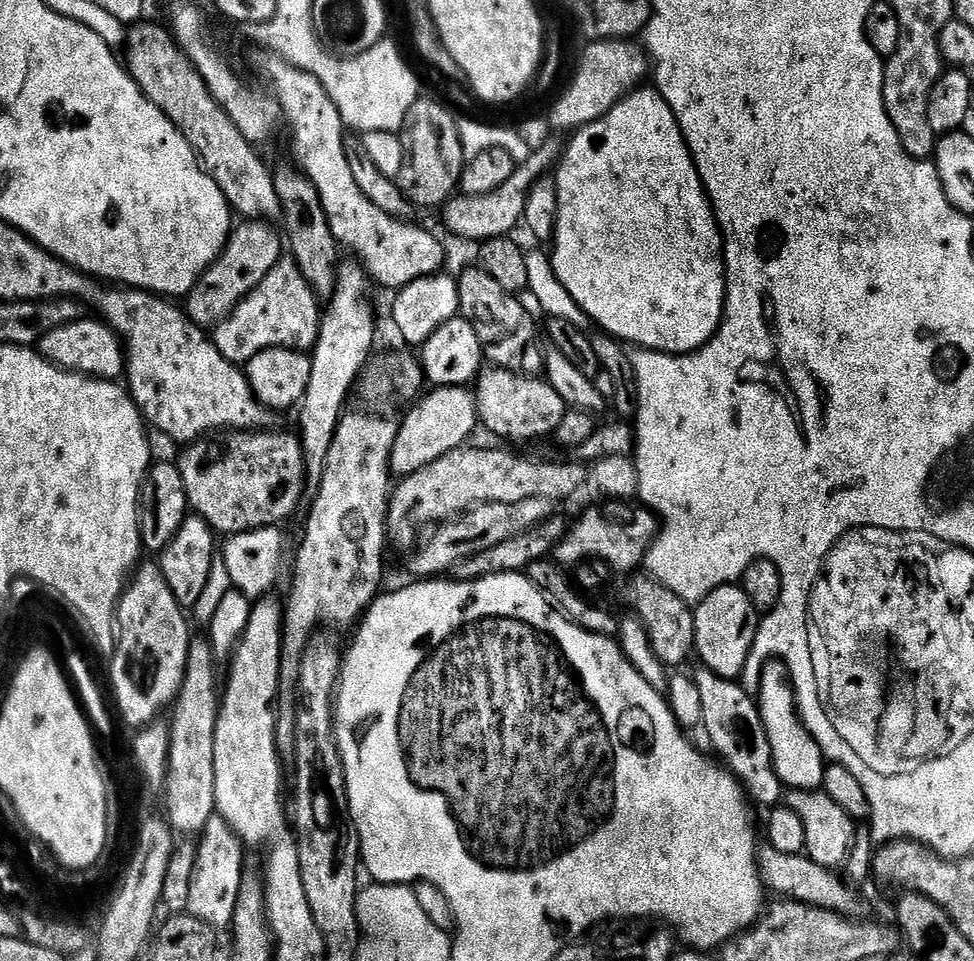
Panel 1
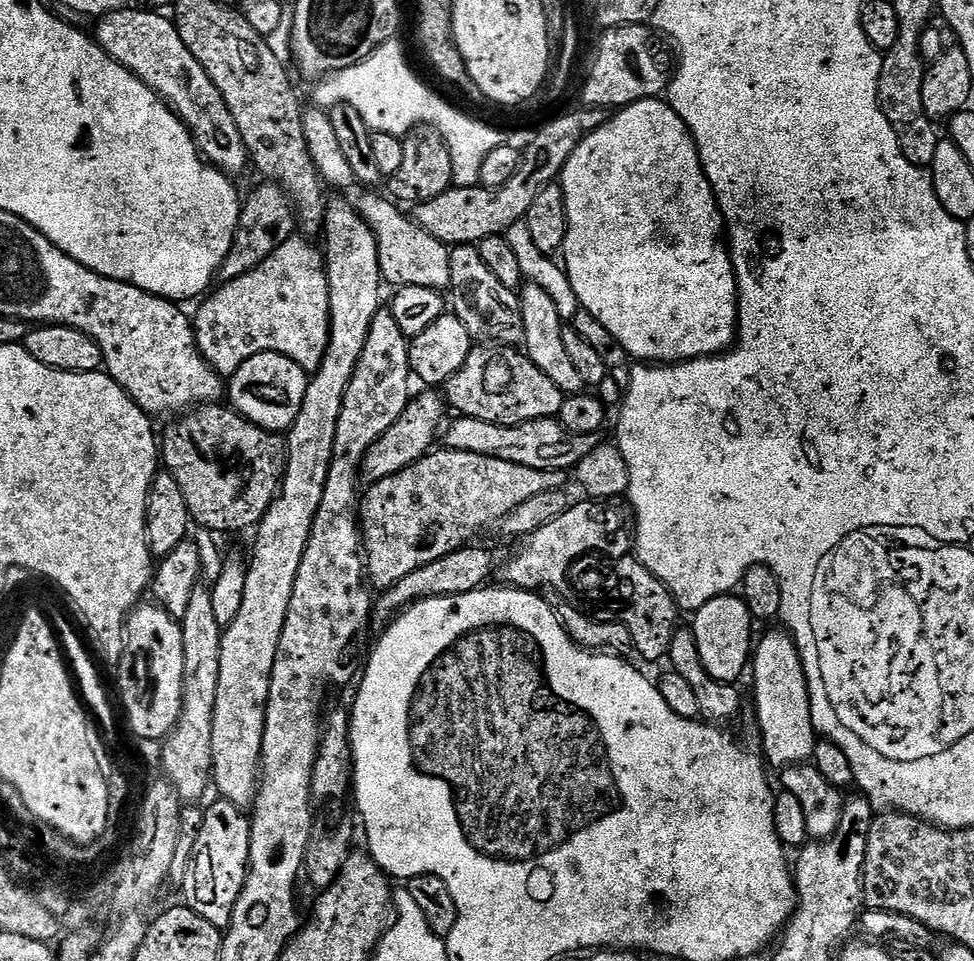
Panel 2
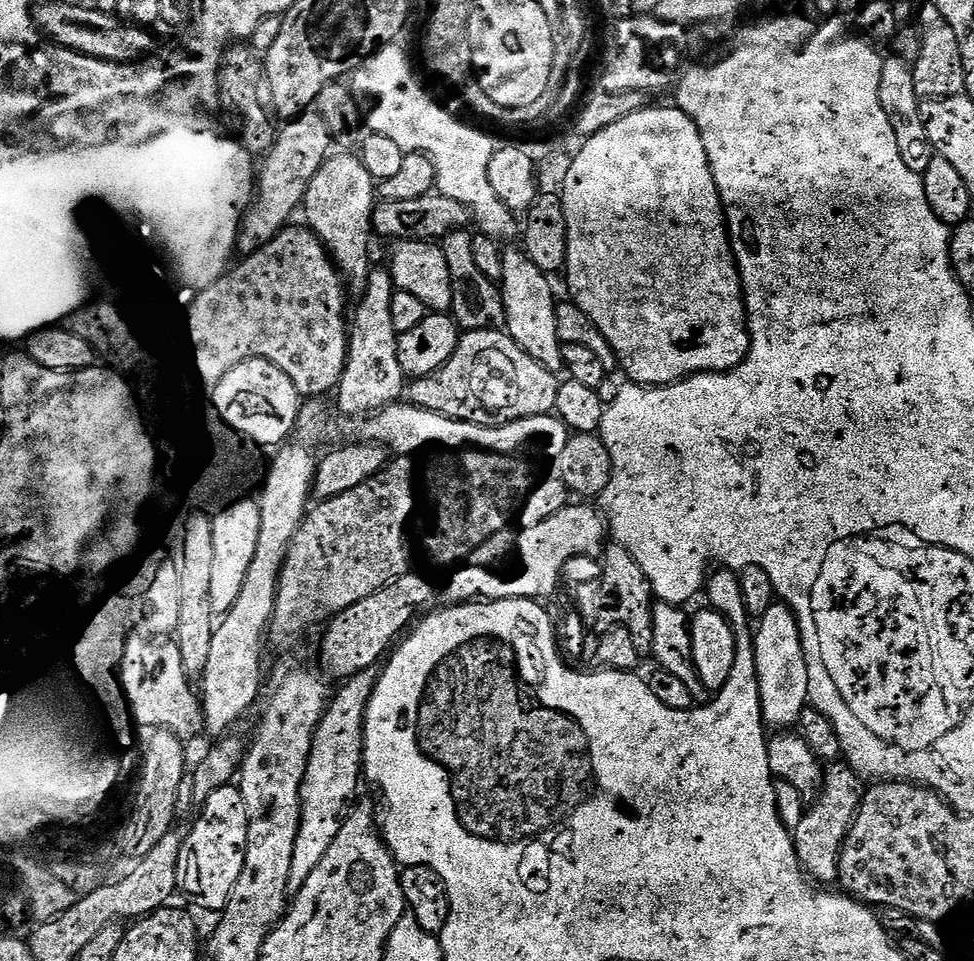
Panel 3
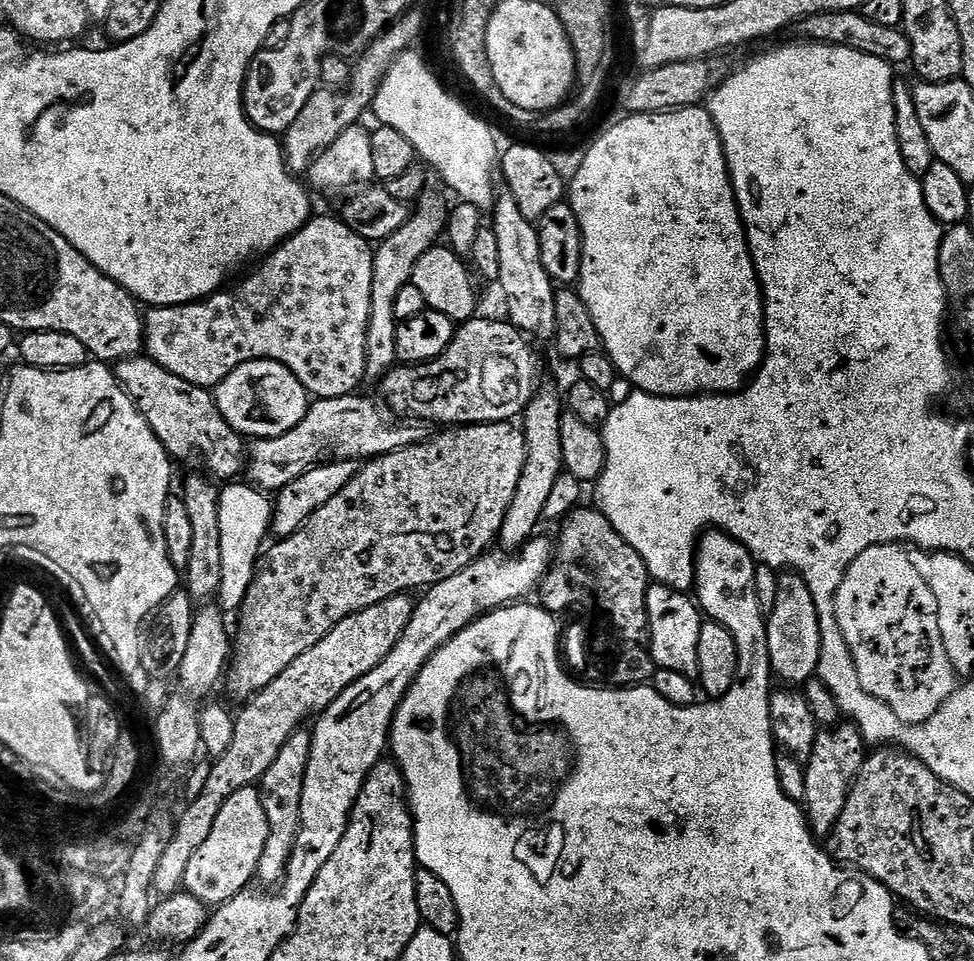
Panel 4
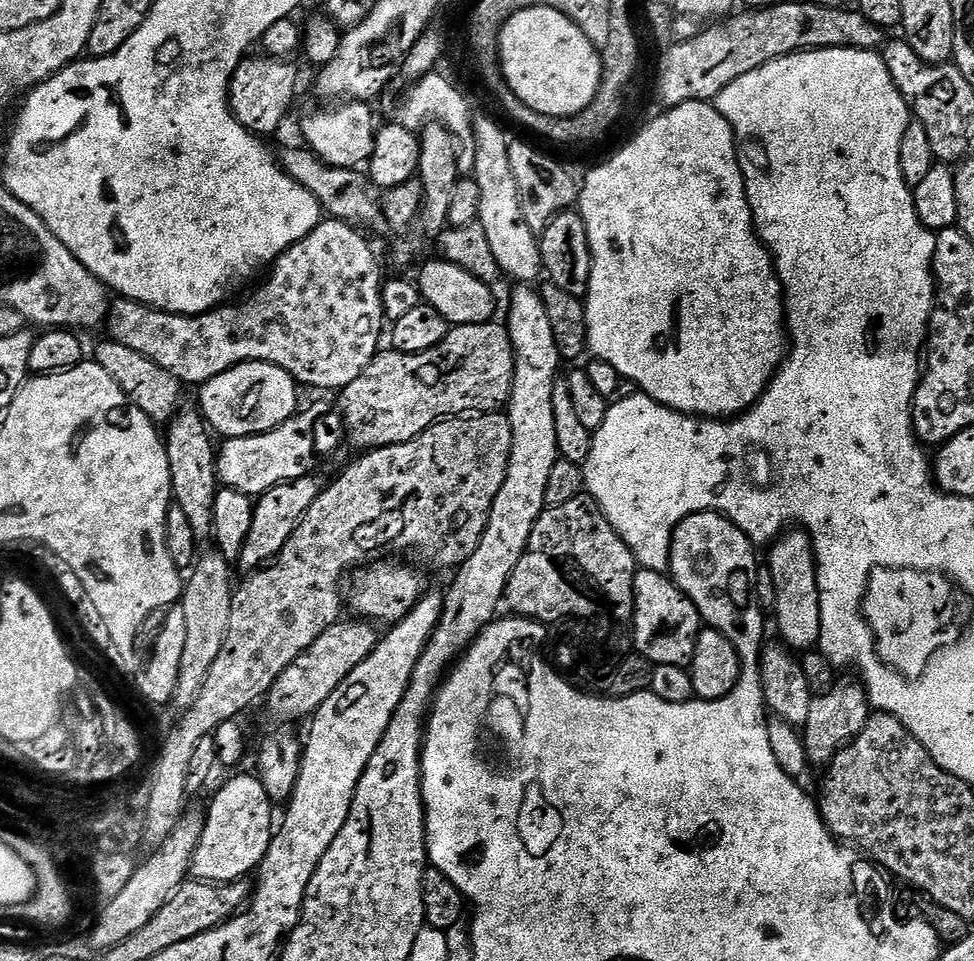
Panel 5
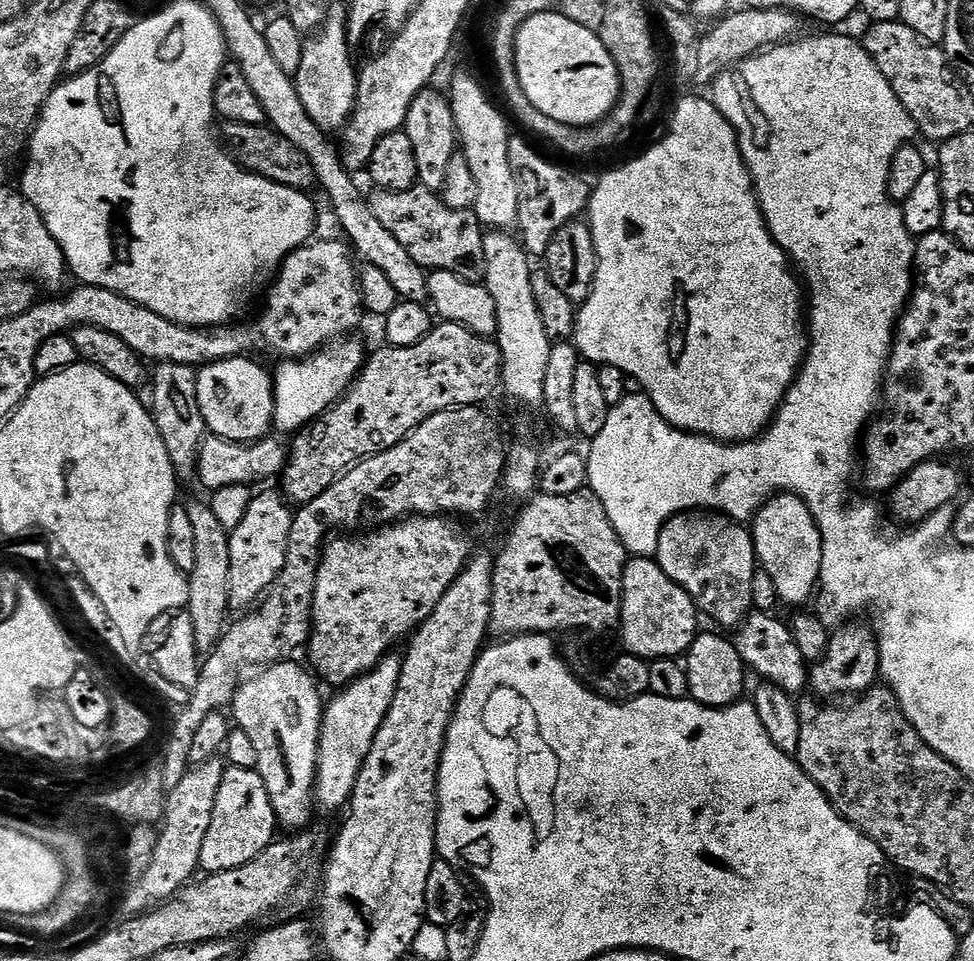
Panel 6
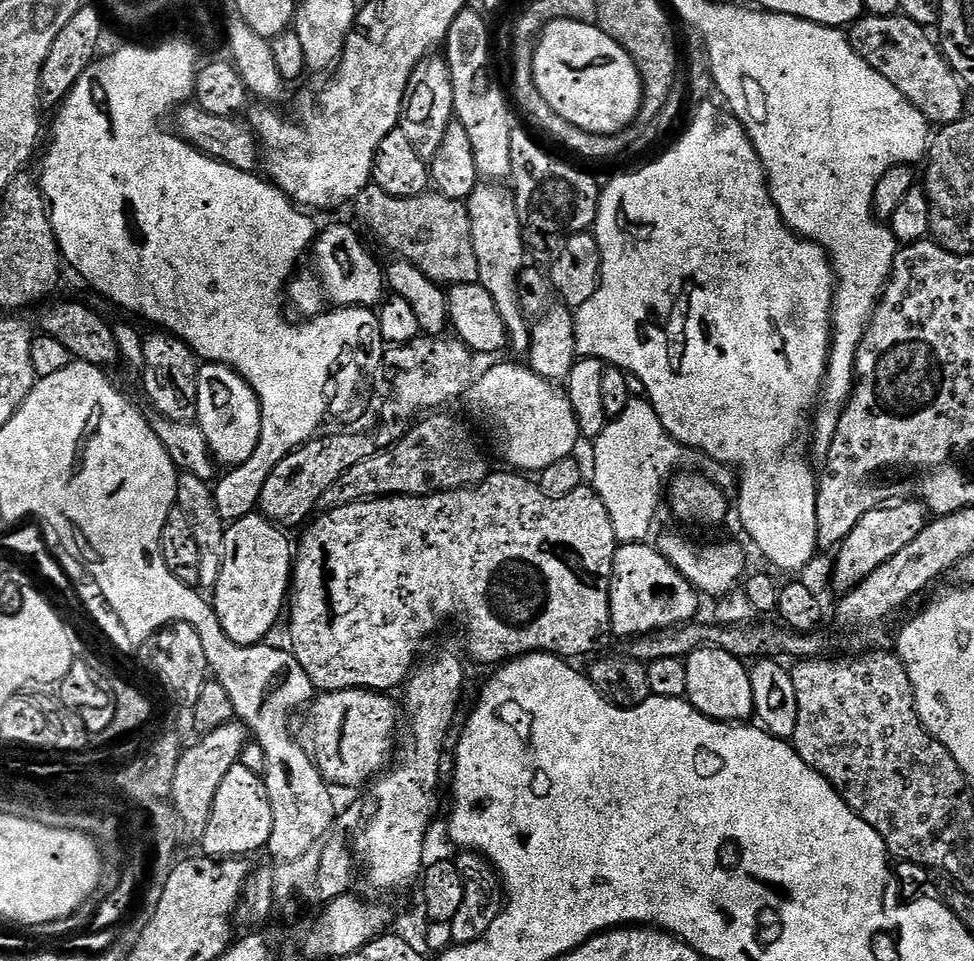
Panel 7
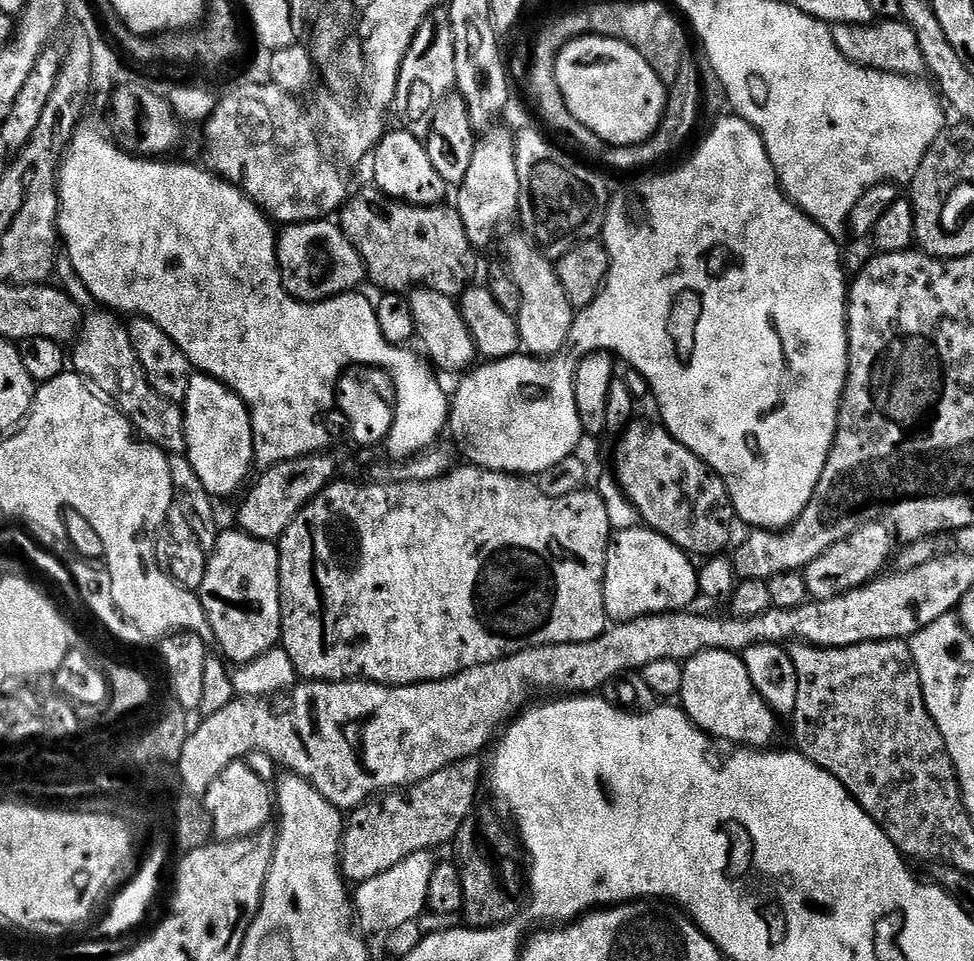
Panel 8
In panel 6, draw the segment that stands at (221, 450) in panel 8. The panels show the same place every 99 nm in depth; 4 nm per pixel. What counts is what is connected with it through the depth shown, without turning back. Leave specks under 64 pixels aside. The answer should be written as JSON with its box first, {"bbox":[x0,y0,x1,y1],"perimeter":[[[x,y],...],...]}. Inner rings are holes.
{"bbox":[196,356,276,444],"perimeter":[[[235,356],[229,360],[219,360],[213,364],[205,364],[197,371],[196,377],[198,378],[198,406],[202,406],[202,418],[208,423],[208,432],[213,436],[221,436],[224,440],[233,440],[235,444],[250,444],[257,440],[263,440],[269,435],[268,431],[273,431],[274,417],[276,415],[276,389],[274,387],[273,377],[260,364],[255,364],[255,359],[248,356]]]}

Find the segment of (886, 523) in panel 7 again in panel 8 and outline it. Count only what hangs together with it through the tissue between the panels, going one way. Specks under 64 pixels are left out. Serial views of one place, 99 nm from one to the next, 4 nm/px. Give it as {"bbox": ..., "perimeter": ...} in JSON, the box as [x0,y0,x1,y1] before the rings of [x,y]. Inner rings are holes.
{"bbox":[802,522,894,600],"perimeter":[[[881,522],[864,524],[854,534],[842,538],[842,542],[834,542],[834,546],[818,554],[818,558],[814,558],[814,562],[810,562],[802,570],[809,597],[812,600],[838,598],[877,579],[887,569],[884,567],[893,559],[892,540],[894,541],[892,529]]]}

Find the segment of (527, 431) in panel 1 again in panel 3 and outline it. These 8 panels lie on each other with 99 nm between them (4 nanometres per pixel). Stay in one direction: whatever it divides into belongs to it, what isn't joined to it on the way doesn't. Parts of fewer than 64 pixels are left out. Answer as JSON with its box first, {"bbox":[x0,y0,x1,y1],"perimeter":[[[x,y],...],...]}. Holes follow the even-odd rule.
{"bbox":[410,328,561,424],"perimeter":[[[479,328],[461,335],[460,345],[446,366],[432,376],[421,376],[411,381],[410,400],[419,408],[441,412],[459,420],[505,424],[518,418],[555,413],[560,386],[561,381],[554,373],[532,358],[507,331]]]}

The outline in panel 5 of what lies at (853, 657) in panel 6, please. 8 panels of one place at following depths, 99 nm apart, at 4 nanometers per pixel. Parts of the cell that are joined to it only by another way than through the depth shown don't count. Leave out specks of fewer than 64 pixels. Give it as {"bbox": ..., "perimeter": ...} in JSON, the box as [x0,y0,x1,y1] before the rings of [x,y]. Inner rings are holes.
{"bbox":[802,679,869,766],"perimeter":[[[837,679],[830,691],[813,695],[810,714],[806,717],[804,725],[802,725],[804,749],[808,755],[809,765],[827,766],[864,729],[869,715],[868,689],[864,687],[859,679]]]}

